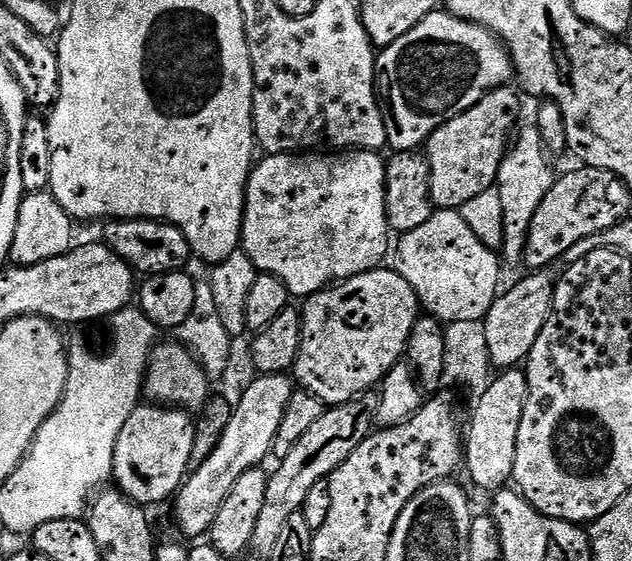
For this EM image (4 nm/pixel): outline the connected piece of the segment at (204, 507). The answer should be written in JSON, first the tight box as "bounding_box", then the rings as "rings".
{"bounding_box":[174,374,294,539],"rings":[[[260,374],[245,388],[244,395],[235,399],[229,424],[221,432],[218,446],[203,461],[202,468],[189,473],[174,495],[176,522],[185,539],[203,539],[200,537],[203,534],[205,537],[211,531],[214,520],[218,520],[218,512],[222,504],[226,504],[230,488],[238,484],[238,476],[257,469],[260,461],[271,455],[274,436],[278,436],[293,389],[294,382],[288,374]]]}

